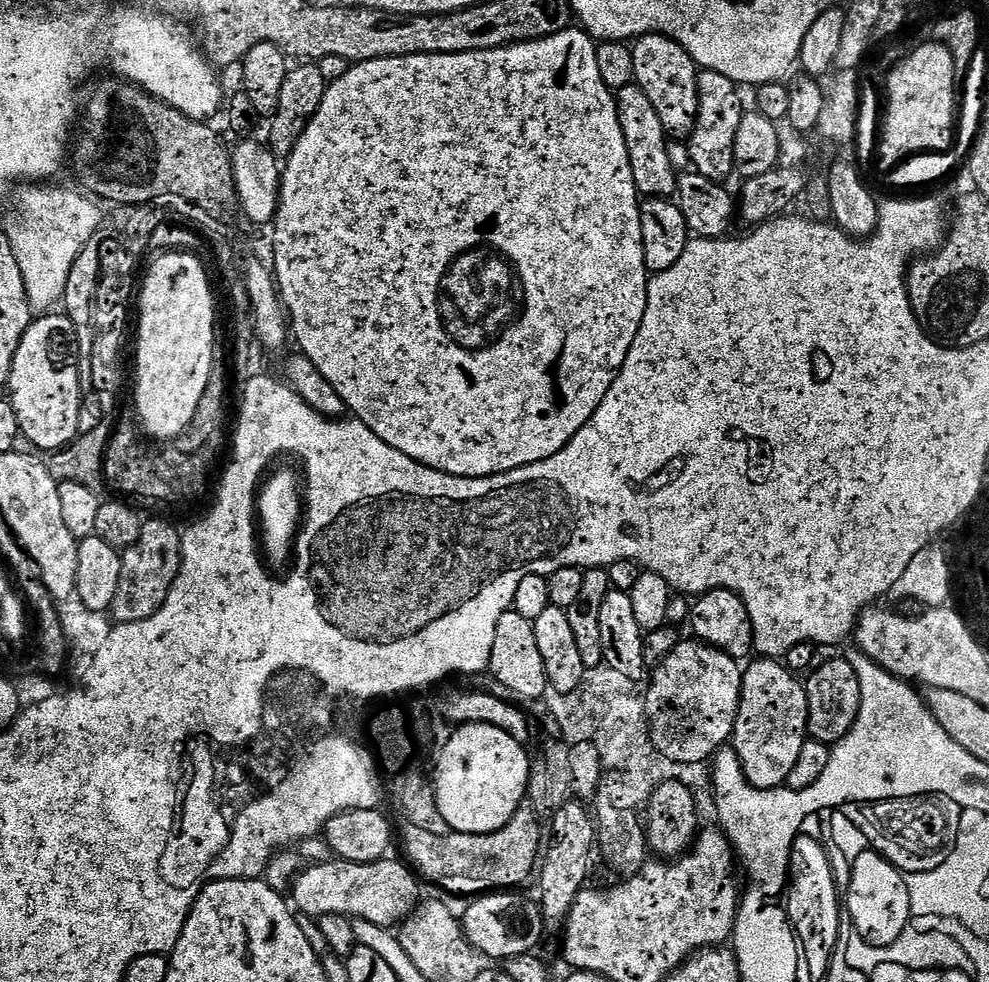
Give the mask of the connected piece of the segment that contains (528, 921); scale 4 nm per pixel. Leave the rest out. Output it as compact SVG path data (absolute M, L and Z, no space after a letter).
M500 890L495 894L484 894L462 914L463 939L471 947L488 955L489 961L505 962L512 956L535 953L540 944L540 931L545 931L539 907L523 904L508 890Z

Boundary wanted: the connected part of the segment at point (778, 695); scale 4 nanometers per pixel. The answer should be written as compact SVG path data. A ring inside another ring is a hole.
M756 658L743 669L740 709L730 744L738 754L746 778L755 788L787 785L790 769L798 762L798 754L808 736L804 684L796 681L780 664L783 663L776 658Z

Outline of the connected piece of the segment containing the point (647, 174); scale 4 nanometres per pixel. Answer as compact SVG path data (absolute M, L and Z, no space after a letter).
M633 82L615 93L618 118L622 122L622 134L626 138L626 150L633 153L635 186L637 193L643 197L668 198L675 193L678 179L668 152L670 137L665 131L664 121L658 116L645 89L641 85L639 88L638 84Z

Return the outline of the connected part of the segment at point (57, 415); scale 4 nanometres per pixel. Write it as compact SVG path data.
M44 314L41 318L33 319L32 325L16 351L12 363L15 379L20 379L20 393L15 400L15 409L19 431L23 439L28 439L36 448L50 448L59 450L72 443L81 431L80 426L80 344L82 337L77 334L74 322L63 314Z

